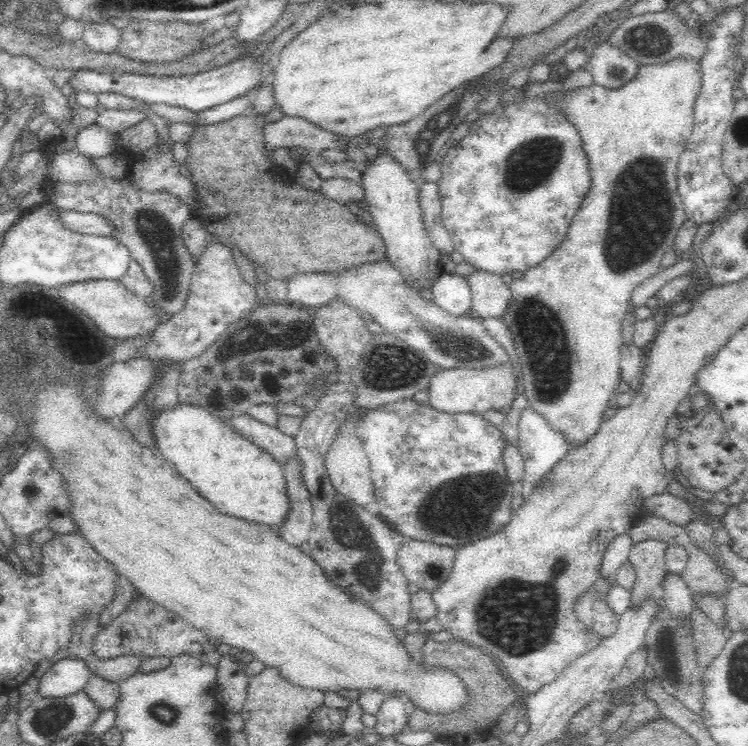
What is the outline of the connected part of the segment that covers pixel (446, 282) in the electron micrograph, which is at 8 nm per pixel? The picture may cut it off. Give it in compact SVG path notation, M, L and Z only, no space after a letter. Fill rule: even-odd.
M442 273L428 295L436 305L452 315L469 315L471 292L466 276Z

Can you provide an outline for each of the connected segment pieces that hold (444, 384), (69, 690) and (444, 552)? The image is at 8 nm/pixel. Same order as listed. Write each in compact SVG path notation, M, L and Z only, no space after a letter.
M510 362L494 366L494 368L476 370L439 369L435 376L432 376L428 388L428 404L431 404L438 412L446 412L447 414L472 412L483 415L487 411L501 411L517 398L516 389L519 382L517 382L513 370Z
M66 657L55 662L39 678L37 695L40 697L63 697L83 690L90 676L87 661L78 657Z
M412 539L398 549L396 563L408 582L434 592L452 574L456 552L455 547Z

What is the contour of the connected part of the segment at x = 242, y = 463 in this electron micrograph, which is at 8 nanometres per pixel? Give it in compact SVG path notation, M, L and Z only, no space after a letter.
M179 402L174 409L158 414L153 421L152 434L156 439L156 451L164 457L164 460L173 462L179 474L220 512L250 522L265 524L271 528L284 524L290 512L290 499L288 499L283 465L256 443L226 425L225 420L218 419L204 408L182 405Z

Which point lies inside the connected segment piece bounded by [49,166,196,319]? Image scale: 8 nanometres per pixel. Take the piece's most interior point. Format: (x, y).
(149, 223)

